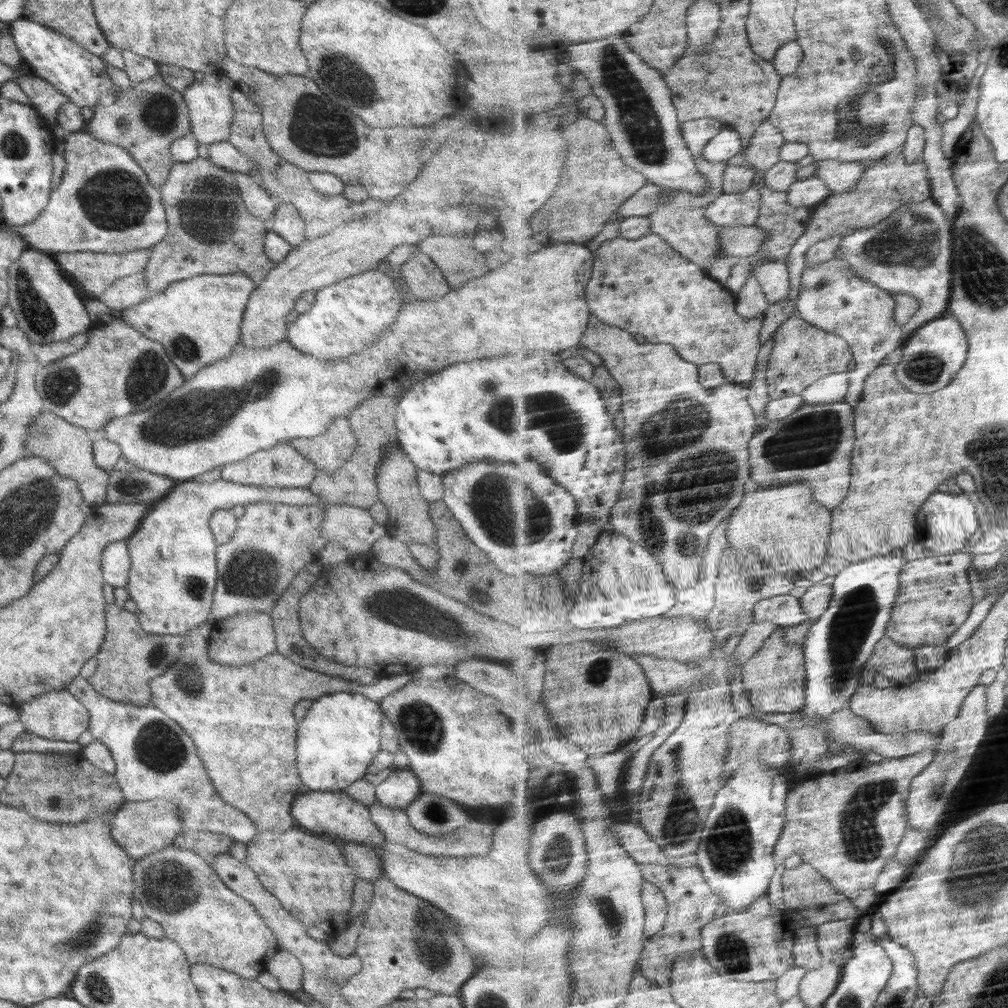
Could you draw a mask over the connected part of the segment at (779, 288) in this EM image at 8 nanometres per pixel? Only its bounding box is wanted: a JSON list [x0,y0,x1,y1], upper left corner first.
[755,260,793,304]

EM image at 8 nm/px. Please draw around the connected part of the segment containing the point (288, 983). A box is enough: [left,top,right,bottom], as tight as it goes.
[264,950,303,992]

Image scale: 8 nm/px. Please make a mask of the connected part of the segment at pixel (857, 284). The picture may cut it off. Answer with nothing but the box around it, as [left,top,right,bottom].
[796,258,906,407]

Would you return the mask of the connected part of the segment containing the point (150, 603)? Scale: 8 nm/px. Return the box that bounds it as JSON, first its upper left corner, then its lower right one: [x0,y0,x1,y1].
[126,478,324,636]

